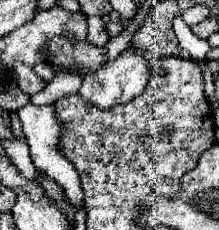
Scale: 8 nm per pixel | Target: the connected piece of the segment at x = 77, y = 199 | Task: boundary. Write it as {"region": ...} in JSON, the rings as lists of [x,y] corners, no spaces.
{"region":[[[27,104],[23,108],[19,108],[19,120],[23,124],[23,132],[31,150],[31,160],[35,164],[35,168],[39,168],[43,174],[47,174],[53,182],[57,182],[63,192],[65,198],[75,204],[75,206],[83,206],[83,190],[81,190],[81,182],[79,182],[79,172],[75,172],[75,166],[61,154],[61,146],[57,146],[57,142],[61,142],[61,134],[63,134],[63,124],[57,118],[55,112],[55,104],[47,104],[47,106],[33,106]]]}

